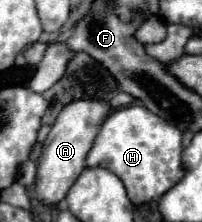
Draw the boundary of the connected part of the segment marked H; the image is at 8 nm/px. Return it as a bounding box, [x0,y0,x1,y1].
[86,105,182,205]

